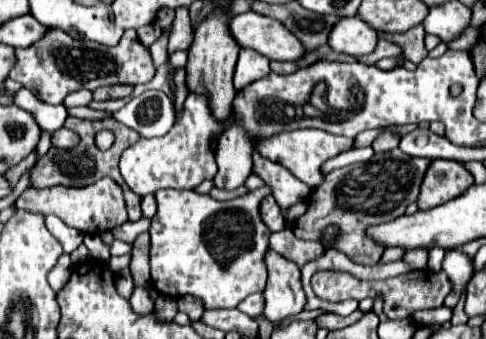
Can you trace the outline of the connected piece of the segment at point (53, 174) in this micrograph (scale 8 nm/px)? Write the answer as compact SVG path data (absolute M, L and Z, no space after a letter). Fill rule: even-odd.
M67 116L67 120L65 120L63 126L69 128L69 130L73 130L73 132L77 132L79 138L81 138L81 142L79 142L75 148L71 148L71 150L61 150L61 148L51 146L49 152L47 152L45 156L41 156L41 158L37 160L37 164L33 166L33 170L29 172L31 186L33 186L33 188L53 188L53 186L81 188L81 186L93 184L95 180L99 180L99 178L103 178L103 176L109 176L109 178L113 178L113 180L123 188L125 208L127 208L129 220L139 220L139 218L141 218L141 198L135 196L135 194L127 188L127 184L125 184L125 180L123 180L123 176L121 176L121 172L119 172L119 168L117 168L119 156L123 154L123 150L125 150L127 146L131 146L131 144L135 144L135 140L139 140L139 134L137 134L137 132L131 132L131 128L119 124L113 116L107 116L107 118L103 118L103 120L81 120L81 118ZM103 128L113 130L115 136L117 136L117 138L115 138L115 144L113 144L107 152L101 152L101 150L97 150L97 146L95 146L95 134L97 134L99 130L103 130Z

